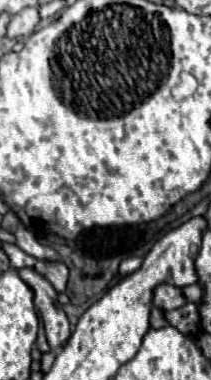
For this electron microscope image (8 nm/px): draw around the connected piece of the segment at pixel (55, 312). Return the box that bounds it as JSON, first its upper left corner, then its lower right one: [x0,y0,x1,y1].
[17,267,71,349]

